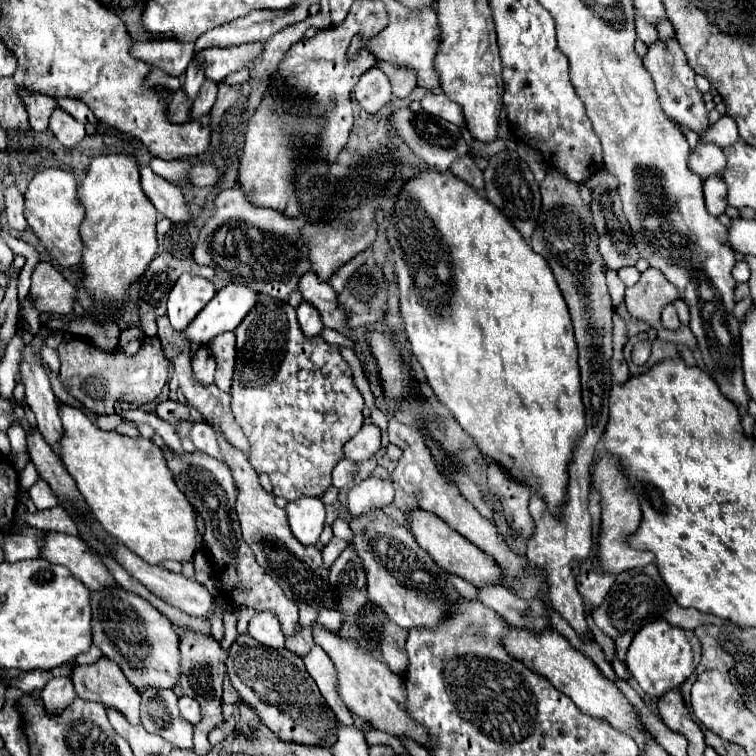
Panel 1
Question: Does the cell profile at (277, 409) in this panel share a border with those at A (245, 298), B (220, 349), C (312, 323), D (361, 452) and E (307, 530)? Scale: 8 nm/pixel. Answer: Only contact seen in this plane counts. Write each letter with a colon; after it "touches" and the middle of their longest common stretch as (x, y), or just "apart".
A: touches (253, 307)
B: touches (233, 370)
C: touches (301, 329)
D: touches (348, 440)
E: touches (302, 497)

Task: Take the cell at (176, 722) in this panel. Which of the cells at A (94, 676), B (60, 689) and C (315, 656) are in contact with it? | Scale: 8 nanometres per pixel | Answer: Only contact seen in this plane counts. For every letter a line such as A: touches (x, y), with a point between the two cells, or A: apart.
A: touches (139, 706)
B: apart
C: apart

